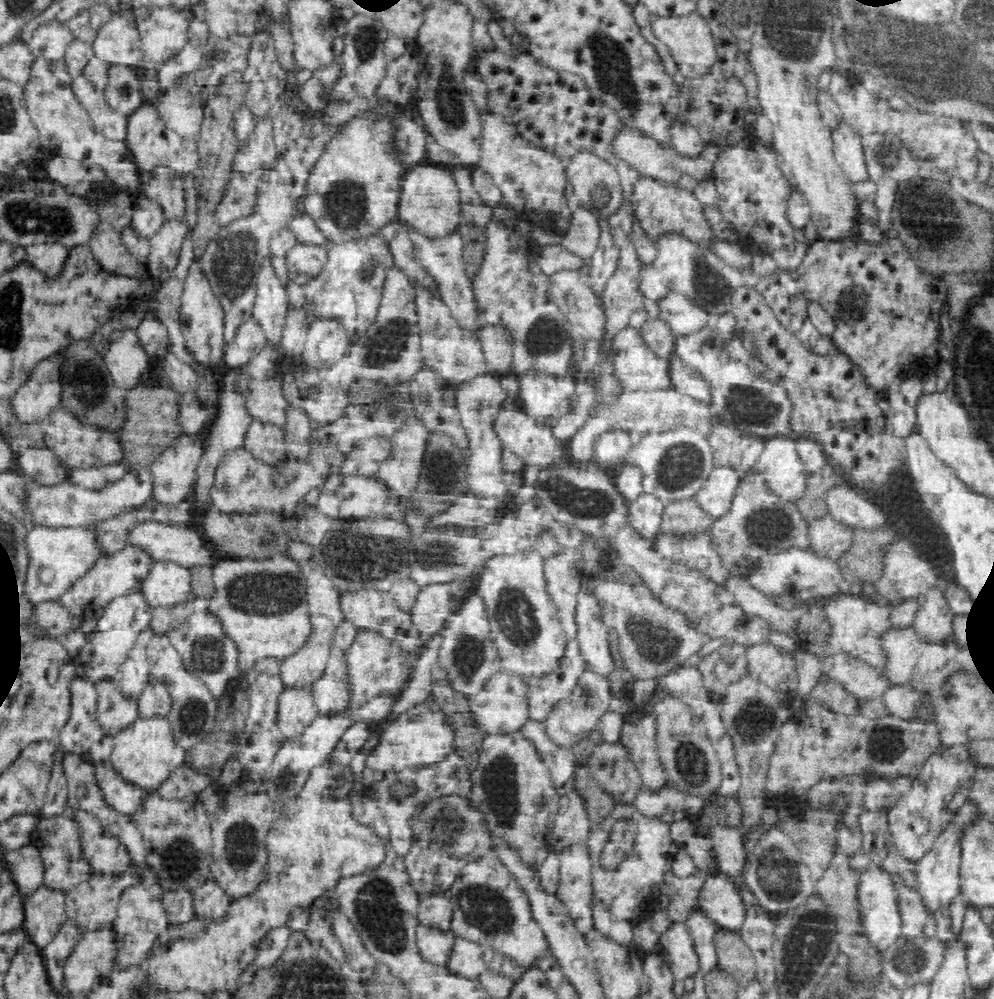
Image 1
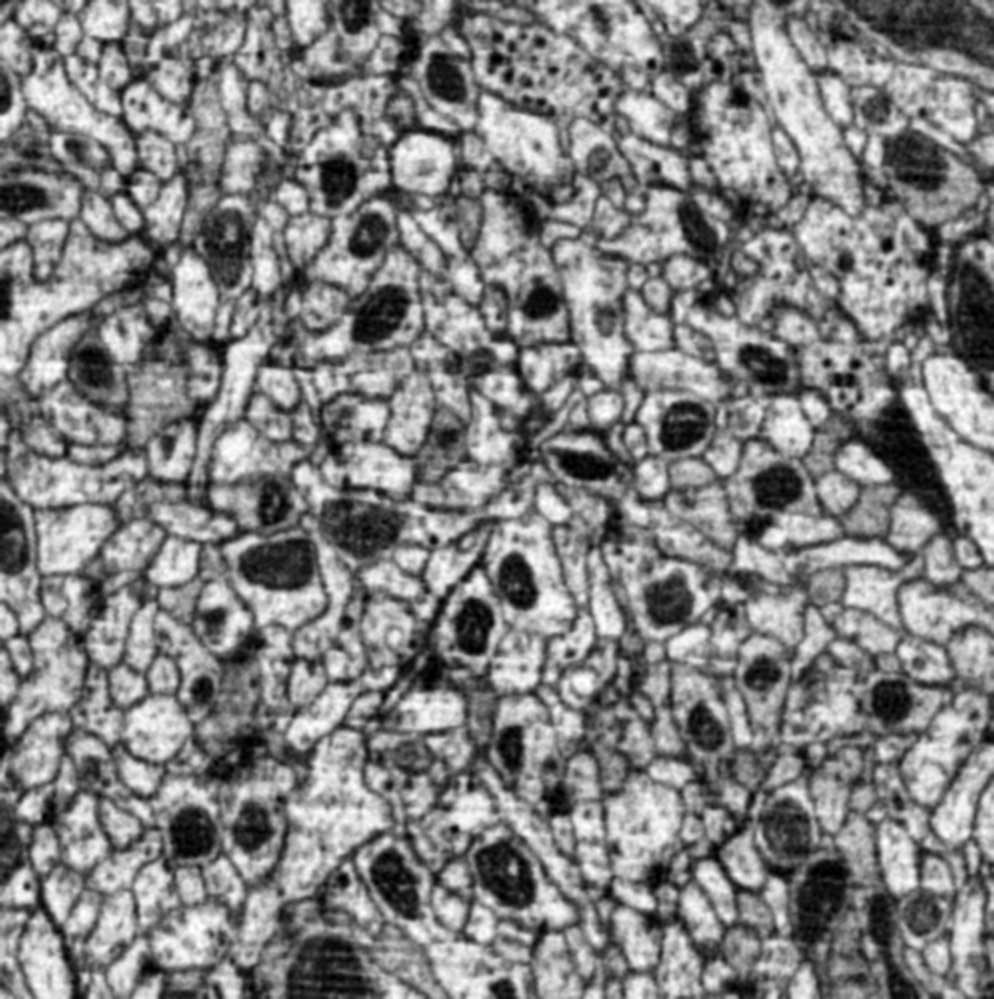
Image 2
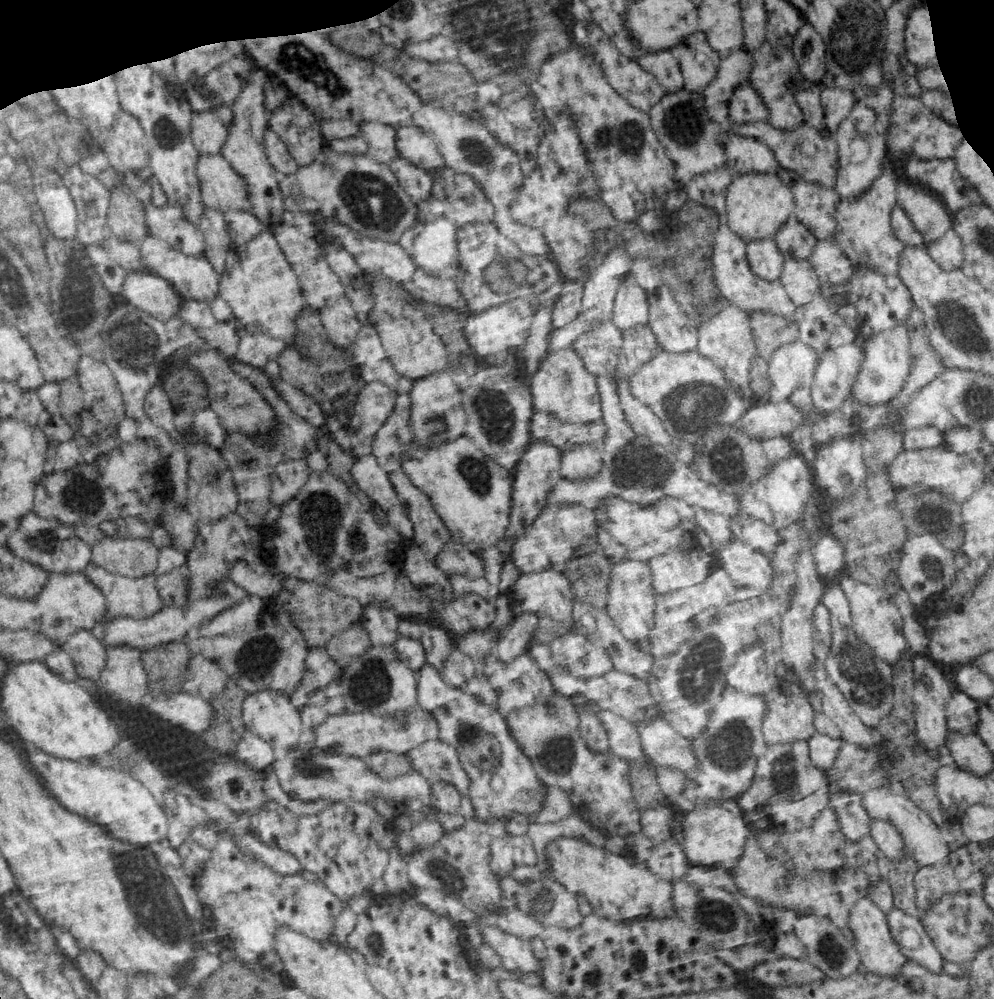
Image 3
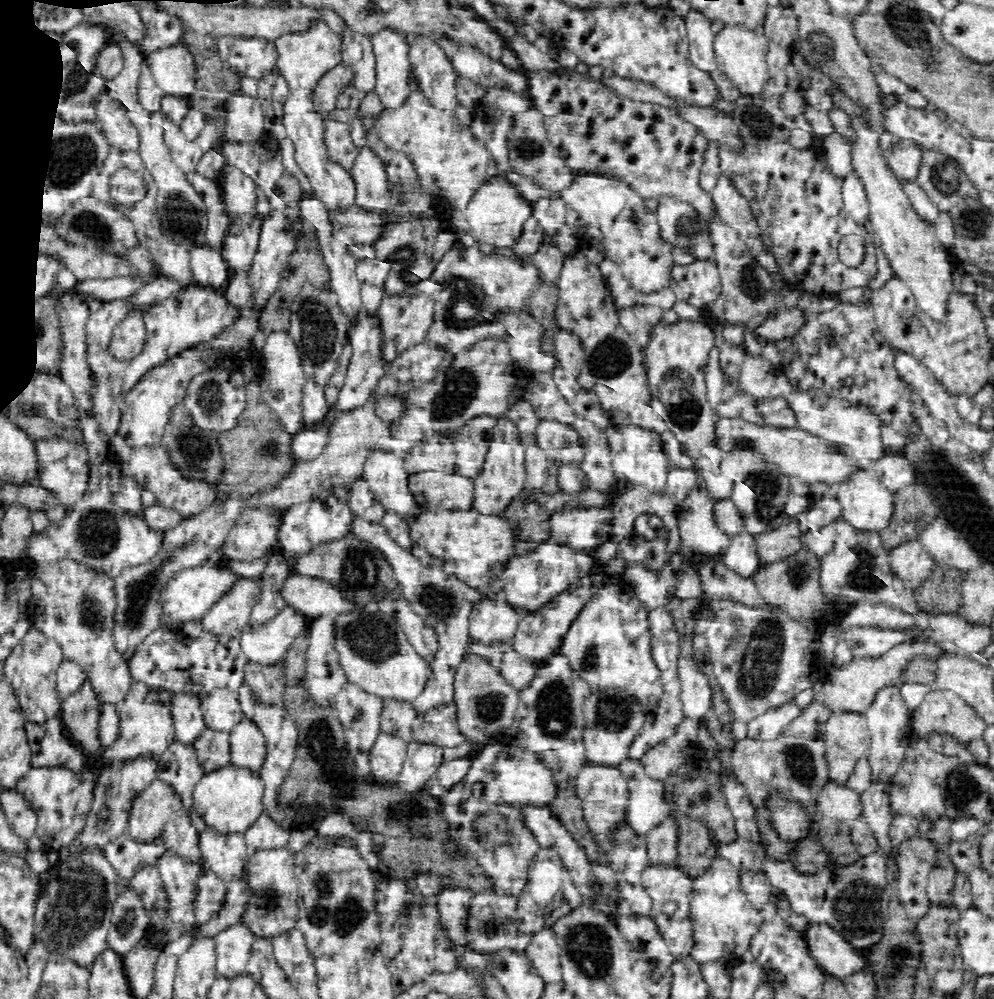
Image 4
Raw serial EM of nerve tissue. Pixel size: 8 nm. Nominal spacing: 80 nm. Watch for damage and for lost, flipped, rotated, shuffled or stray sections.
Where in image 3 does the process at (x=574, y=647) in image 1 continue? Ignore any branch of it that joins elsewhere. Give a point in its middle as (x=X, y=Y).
(x=391, y=439)

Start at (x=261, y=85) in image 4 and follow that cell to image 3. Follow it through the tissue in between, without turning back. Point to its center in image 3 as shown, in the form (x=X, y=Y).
(x=961, y=874)

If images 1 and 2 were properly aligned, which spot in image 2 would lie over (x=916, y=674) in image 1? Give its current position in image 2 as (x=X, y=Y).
(x=924, y=628)

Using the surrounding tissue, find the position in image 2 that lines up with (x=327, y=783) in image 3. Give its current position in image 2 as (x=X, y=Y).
(x=762, y=347)

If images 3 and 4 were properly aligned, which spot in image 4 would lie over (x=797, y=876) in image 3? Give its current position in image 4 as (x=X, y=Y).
(x=437, y=152)

